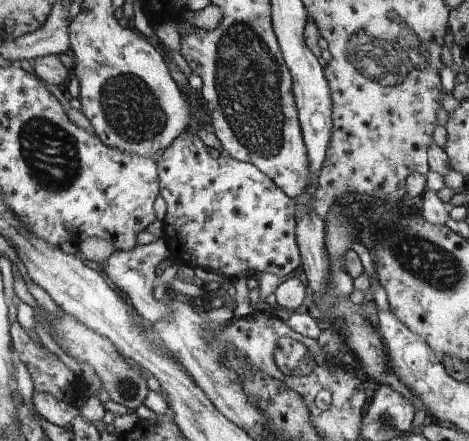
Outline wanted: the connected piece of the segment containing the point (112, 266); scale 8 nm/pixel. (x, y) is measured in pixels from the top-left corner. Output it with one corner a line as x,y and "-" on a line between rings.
159,238
146,245
137,245
130,251
116,250
113,255
101,263
103,273
107,276
107,279
129,299
129,303
134,307
135,312
143,320
152,324
169,320
172,314
171,308
169,308
169,299
159,301
154,299
153,296
153,282
155,282
157,275
160,274
160,264
163,264
168,256
166,242
163,238

